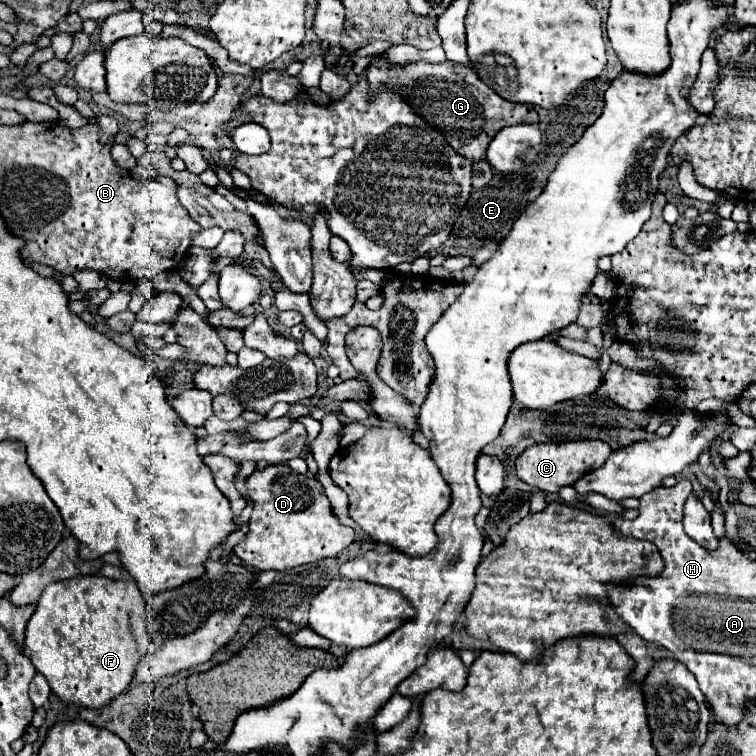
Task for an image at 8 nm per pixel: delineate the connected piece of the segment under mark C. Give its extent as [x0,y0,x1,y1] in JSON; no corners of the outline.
[515,439,611,491]

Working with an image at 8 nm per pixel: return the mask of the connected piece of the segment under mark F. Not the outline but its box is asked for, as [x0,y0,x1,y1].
[23,575,155,709]

